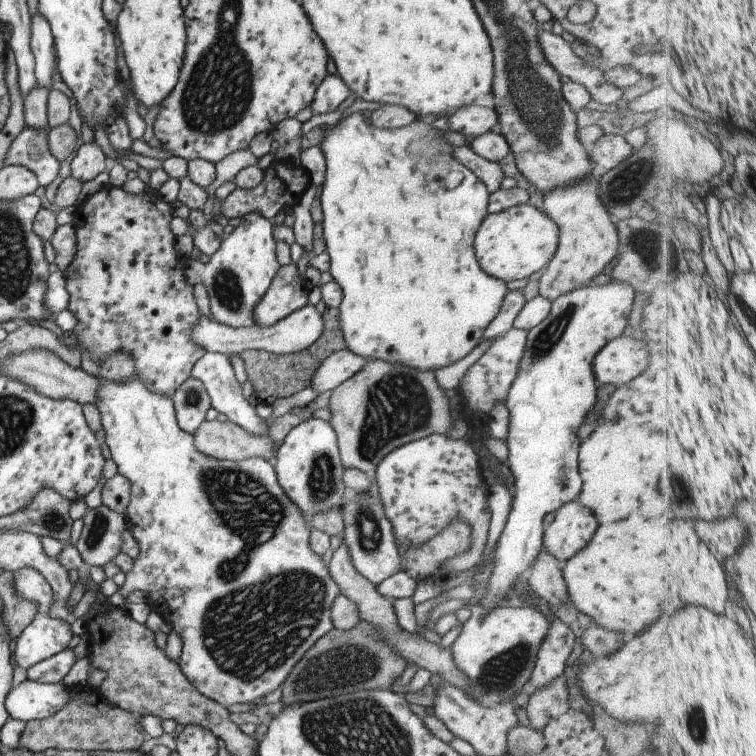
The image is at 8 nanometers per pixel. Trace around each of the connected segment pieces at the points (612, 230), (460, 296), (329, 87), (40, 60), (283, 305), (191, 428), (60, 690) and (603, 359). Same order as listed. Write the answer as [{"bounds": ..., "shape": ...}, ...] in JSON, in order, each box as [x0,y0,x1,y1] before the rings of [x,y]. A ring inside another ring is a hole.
[{"bounds":[537,170,619,303],"shape":[[[593,170],[593,176],[587,177],[581,183],[573,184],[572,187],[553,189],[544,195],[543,210],[559,228],[559,243],[556,254],[554,254],[552,260],[545,266],[544,270],[537,275],[539,278],[538,292],[551,303],[554,303],[559,296],[576,289],[588,287],[588,282],[596,278],[599,274],[602,274],[604,268],[610,262],[614,262],[619,256],[619,232],[616,221],[602,202],[602,197],[598,190],[601,171],[597,171],[594,172]]]},{"bounds":[320,113,508,371],"shape":[[[360,113],[350,115],[343,122],[331,126],[320,146],[326,159],[326,175],[323,182],[321,206],[323,210],[323,237],[330,256],[330,272],[343,290],[338,308],[339,321],[346,348],[367,359],[380,359],[393,365],[412,367],[419,371],[436,371],[454,364],[456,360],[470,354],[480,344],[485,330],[500,312],[508,289],[506,282],[486,274],[476,260],[473,247],[475,232],[488,214],[489,196],[486,185],[466,165],[459,163],[452,155],[454,148],[441,138],[441,131],[431,125],[419,123],[419,118],[409,125],[397,129],[379,129],[370,122],[364,122]]]},{"bounds":[311,74,351,114],"shape":[[[338,74],[327,75],[315,92],[311,104],[312,114],[336,111],[336,108],[348,98],[350,92],[351,90]]]},{"bounds":[31,11,56,92],"shape":[[[40,11],[31,17],[31,49],[35,56],[36,84],[48,87],[50,92],[56,56],[50,23]]]},{"bounds":[254,263,311,327],"shape":[[[297,263],[280,265],[268,292],[254,309],[260,327],[269,327],[309,304],[311,284],[297,271]]]},{"bounds":[171,376,211,435],"shape":[[[192,376],[171,396],[178,426],[193,435],[206,418],[211,400],[205,384]]]},{"bounds":[6,682,71,723],"shape":[[[21,682],[6,697],[10,717],[29,723],[61,711],[71,699],[71,690],[60,683]]]},{"bounds":[593,338,648,387],"shape":[[[626,338],[610,341],[594,357],[593,369],[598,382],[619,387],[632,382],[648,366],[648,352],[642,340]]]}]

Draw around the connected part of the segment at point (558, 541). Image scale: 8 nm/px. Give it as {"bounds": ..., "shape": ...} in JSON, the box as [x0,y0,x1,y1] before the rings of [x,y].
{"bounds":[543,502,596,566],"shape":[[[569,502],[556,511],[552,524],[545,530],[543,548],[564,566],[567,560],[588,546],[596,528],[596,518],[586,506]]]}

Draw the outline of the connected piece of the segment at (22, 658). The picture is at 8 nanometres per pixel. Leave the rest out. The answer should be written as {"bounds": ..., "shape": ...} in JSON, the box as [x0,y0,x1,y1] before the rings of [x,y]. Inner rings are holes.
{"bounds":[11,614,73,669],"shape":[[[37,614],[11,647],[17,665],[29,669],[32,665],[66,650],[73,637],[71,622],[64,623],[48,614]]]}

